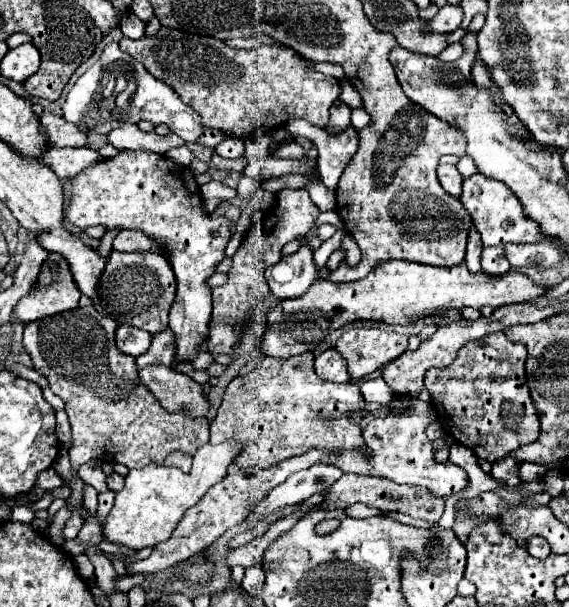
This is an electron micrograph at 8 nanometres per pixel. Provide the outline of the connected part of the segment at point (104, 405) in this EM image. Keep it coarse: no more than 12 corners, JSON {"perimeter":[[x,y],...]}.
{"perimeter":[[93,306],[25,326],[65,402],[73,470],[195,454],[209,422],[167,412]]}

